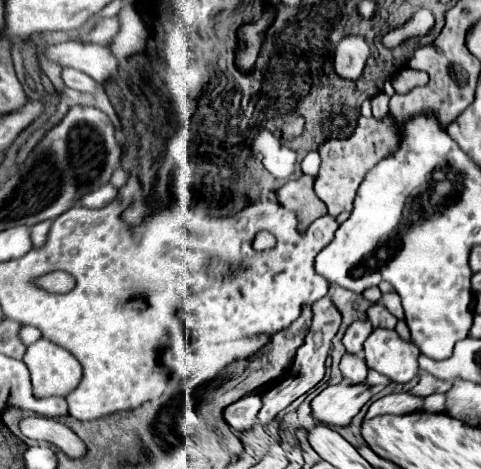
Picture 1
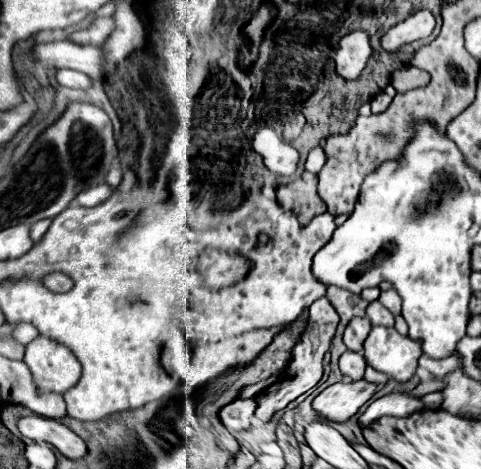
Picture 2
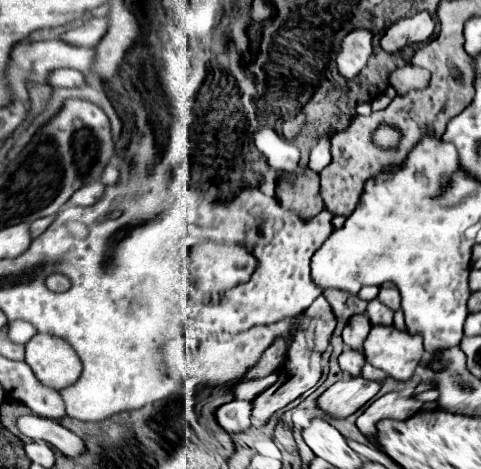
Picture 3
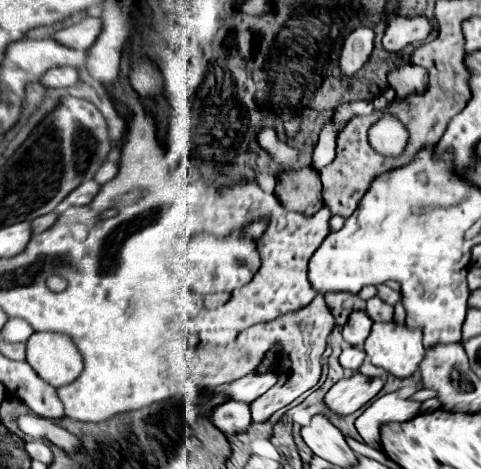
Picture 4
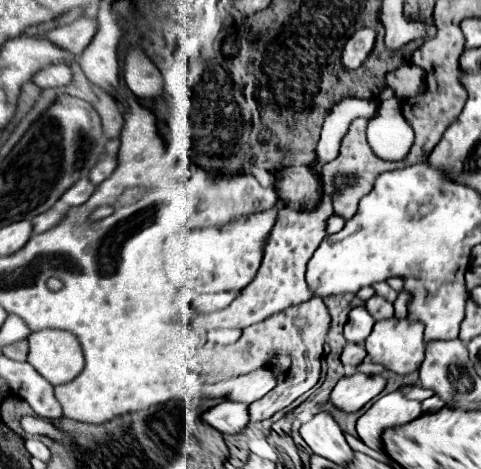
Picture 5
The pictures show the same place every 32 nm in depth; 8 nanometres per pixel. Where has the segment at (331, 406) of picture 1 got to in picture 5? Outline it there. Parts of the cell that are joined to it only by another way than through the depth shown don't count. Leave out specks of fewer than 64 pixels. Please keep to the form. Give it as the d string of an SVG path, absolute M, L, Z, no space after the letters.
M356 372L352 376L344 376L338 380L338 384L332 390L330 400L336 408L354 412L360 410L366 402L370 402L374 396L378 396L386 386L386 378L380 374L368 376L362 372Z

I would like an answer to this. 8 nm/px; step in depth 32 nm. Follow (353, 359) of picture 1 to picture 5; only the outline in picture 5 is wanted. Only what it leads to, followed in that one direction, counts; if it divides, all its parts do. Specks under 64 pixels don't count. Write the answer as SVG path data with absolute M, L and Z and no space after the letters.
M350 342L350 344L346 344L346 348L344 348L340 360L342 360L344 364L358 366L358 364L364 360L364 356L366 356L364 346L362 346L362 344L352 344L352 342Z

